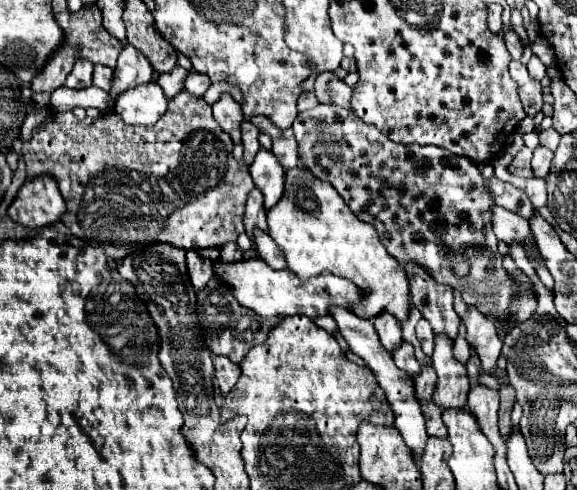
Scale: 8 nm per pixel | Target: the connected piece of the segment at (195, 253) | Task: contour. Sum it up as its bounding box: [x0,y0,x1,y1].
[186,248,214,290]

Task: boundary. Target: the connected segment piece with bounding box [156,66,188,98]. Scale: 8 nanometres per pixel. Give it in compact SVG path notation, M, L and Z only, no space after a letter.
M176 66L172 72L160 74L156 82L158 82L158 84L160 84L160 88L164 90L166 98L172 98L172 96L174 96L174 94L178 94L180 90L184 90L184 80L186 80L186 76L188 76L188 70L184 70L184 68Z

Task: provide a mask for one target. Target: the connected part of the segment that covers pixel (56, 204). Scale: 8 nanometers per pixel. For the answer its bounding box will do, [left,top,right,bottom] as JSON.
[8,174,66,228]

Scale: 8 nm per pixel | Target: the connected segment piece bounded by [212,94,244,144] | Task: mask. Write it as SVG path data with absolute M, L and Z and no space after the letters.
M222 94L220 100L212 104L212 112L218 124L222 126L222 130L226 130L232 136L232 142L238 144L240 142L240 122L244 120L240 104L234 102L230 94Z

